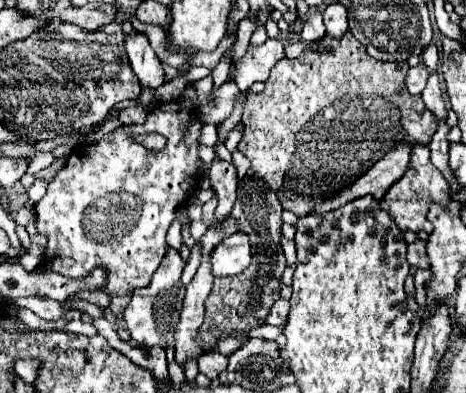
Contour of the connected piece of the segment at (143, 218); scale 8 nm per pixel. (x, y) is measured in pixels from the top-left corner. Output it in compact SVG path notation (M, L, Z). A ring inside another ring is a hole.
M182 100L158 102L152 110L148 110L146 122L120 126L108 138L104 136L96 144L80 144L72 150L66 166L60 174L48 184L46 196L34 206L36 210L36 226L38 232L48 238L48 246L44 252L42 266L46 272L58 272L72 278L84 278L94 268L104 268L108 272L108 286L102 288L106 294L126 294L128 290L146 286L158 270L162 258L166 256L166 232L176 218L176 208L184 206L192 200L194 192L200 186L200 128L202 122L196 114L196 108L186 106ZM158 132L166 138L166 146L158 152L144 148L134 142L130 134L148 134Z

